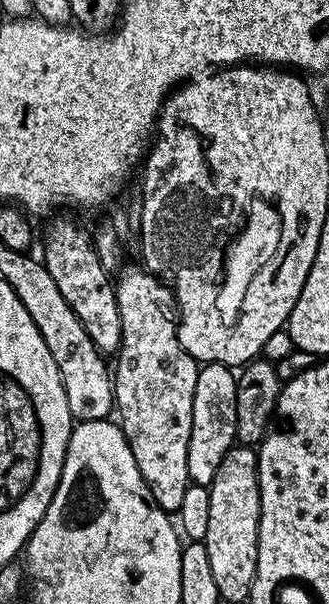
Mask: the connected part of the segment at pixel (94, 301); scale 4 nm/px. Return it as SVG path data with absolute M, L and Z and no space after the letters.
M55 216L46 229L46 257L44 264L48 275L56 279L56 287L60 287L60 295L68 299L68 307L76 311L76 319L84 323L84 331L96 343L98 350L104 355L114 355L122 347L122 320L120 307L114 294L116 288L111 274L101 266L91 237L91 230L82 226L74 217Z

